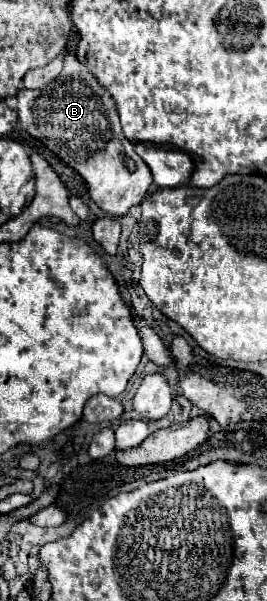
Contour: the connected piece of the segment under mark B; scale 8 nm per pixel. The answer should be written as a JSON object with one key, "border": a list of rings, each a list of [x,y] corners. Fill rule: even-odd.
{"border":[[[66,52],[60,76],[40,90],[20,90],[18,118],[22,128],[38,138],[48,150],[62,156],[86,182],[90,198],[110,216],[124,216],[132,206],[140,204],[152,186],[152,174],[146,162],[138,158],[134,144],[124,138],[116,102],[106,88],[90,74],[90,70]]]}

